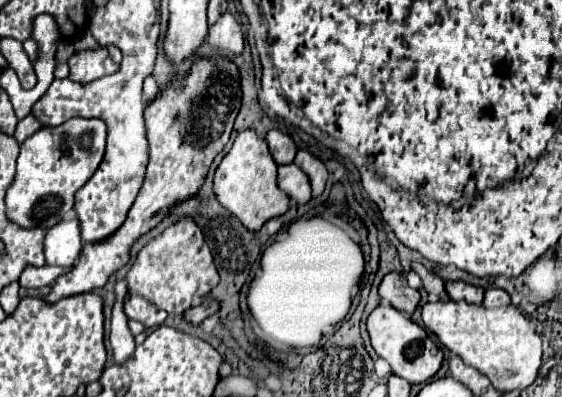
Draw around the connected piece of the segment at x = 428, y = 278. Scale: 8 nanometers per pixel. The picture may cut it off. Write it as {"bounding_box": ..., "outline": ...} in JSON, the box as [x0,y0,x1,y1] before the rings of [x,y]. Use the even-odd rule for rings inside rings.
{"bounding_box":[412,263,444,297],"outline":[[[412,263],[412,269],[422,277],[424,289],[426,289],[430,295],[440,297],[440,293],[444,293],[444,281],[442,281],[438,275],[430,273],[430,271],[428,271],[424,265],[420,265],[420,263]]]}

